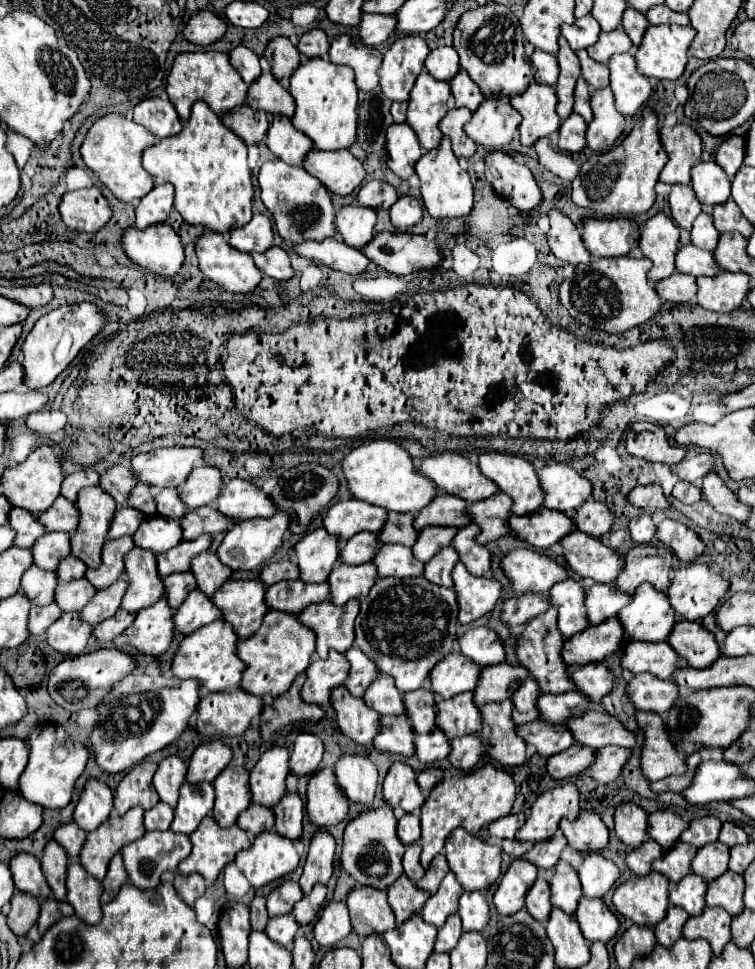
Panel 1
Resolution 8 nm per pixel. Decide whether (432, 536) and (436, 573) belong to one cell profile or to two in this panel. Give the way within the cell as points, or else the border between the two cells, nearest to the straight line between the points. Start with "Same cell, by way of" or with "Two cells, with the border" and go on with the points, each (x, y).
Two cells, with the border (424, 564), (427, 563), (427, 561), (430, 561), (444, 546), (450, 546)

